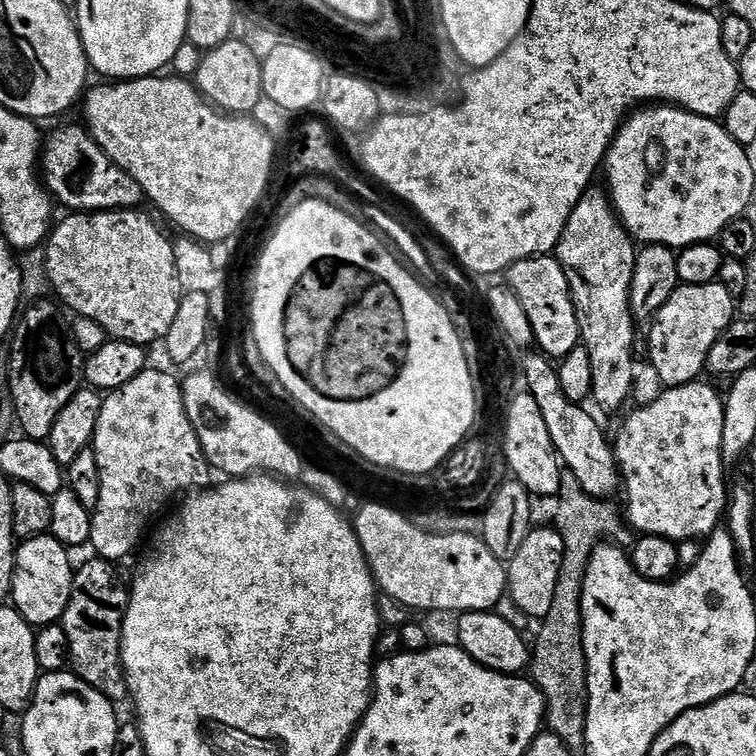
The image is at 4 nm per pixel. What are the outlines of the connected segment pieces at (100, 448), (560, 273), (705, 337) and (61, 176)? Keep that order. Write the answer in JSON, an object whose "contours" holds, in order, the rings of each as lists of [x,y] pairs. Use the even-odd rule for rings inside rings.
{"contours":[[[[152,371],[139,372],[134,378],[130,378],[130,382],[126,382],[126,386],[104,396],[104,405],[98,414],[98,426],[90,445],[98,458],[98,474],[102,478],[102,494],[98,494],[98,506],[91,509],[90,548],[96,551],[93,553],[99,559],[109,562],[126,559],[139,546],[140,535],[149,531],[148,523],[151,522],[152,515],[171,496],[176,496],[179,492],[188,494],[193,489],[203,490],[213,483],[214,469],[204,456],[198,434],[194,434],[194,426],[190,426],[181,381],[175,380],[168,372]]],[[[555,255],[531,256],[508,267],[506,284],[517,296],[533,327],[535,347],[549,358],[563,358],[570,350],[581,347],[576,307],[566,282],[566,274]]],[[[719,282],[715,284],[680,284],[668,301],[656,311],[648,332],[648,356],[661,385],[677,388],[701,379],[710,346],[730,326],[737,315],[737,301]]],[[[83,127],[80,128],[60,128],[52,137],[45,139],[42,144],[42,183],[48,189],[53,201],[57,205],[65,204],[68,210],[73,213],[78,212],[111,212],[121,208],[131,208],[133,210],[141,207],[140,203],[145,203],[146,197],[142,186],[126,174],[112,159],[107,156],[102,149],[93,141],[91,136]]]]}

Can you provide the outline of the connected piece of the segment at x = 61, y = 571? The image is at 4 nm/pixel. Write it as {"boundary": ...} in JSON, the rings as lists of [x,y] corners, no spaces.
{"boundary":[[[50,534],[25,539],[16,550],[16,569],[12,579],[11,603],[22,614],[26,623],[37,629],[63,621],[64,611],[70,602],[74,563],[69,549],[58,543]]]}

